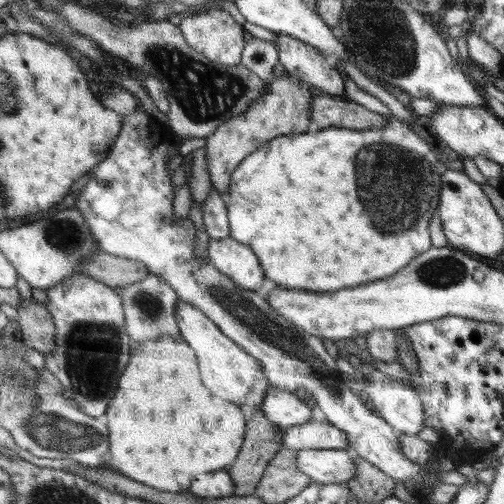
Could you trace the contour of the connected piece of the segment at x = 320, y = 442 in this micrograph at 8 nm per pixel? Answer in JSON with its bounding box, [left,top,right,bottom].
[281,421,350,450]

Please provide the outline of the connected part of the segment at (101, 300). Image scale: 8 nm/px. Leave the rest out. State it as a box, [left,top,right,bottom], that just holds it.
[44,275,132,418]

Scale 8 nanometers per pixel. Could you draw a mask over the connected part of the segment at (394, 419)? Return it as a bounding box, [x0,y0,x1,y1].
[364,369,425,435]

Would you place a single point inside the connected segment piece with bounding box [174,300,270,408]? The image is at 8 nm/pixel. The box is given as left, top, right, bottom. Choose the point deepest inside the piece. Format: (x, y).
(227, 370)

